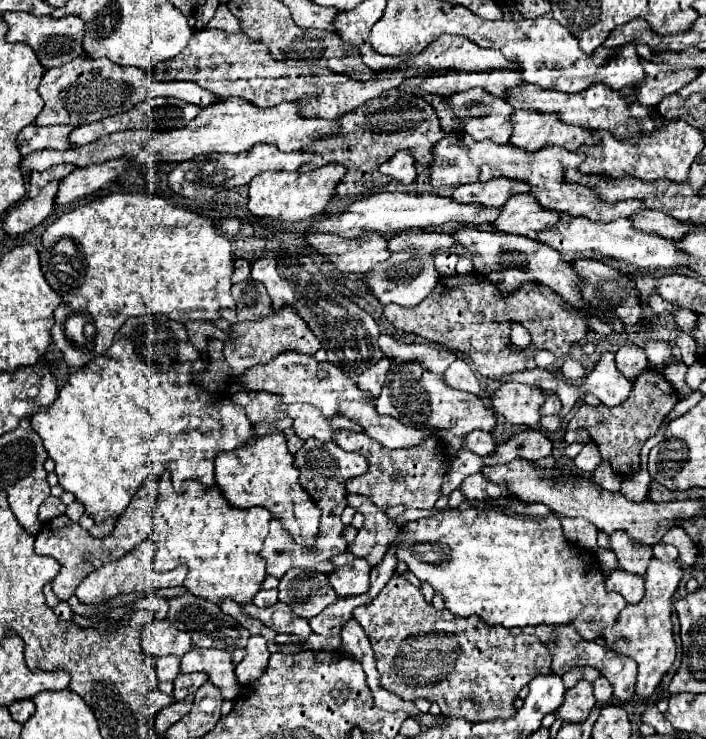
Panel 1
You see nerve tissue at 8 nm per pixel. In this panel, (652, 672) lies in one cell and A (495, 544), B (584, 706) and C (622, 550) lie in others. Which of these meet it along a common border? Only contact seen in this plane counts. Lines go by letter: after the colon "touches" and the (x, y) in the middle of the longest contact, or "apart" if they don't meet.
A: touches (616, 619)
B: apart
C: touches (647, 566)

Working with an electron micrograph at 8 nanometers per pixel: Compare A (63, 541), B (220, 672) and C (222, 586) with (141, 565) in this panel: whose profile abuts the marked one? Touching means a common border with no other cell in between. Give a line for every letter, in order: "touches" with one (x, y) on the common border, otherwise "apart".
A: touches (109, 561)
B: apart
C: touches (169, 569)

